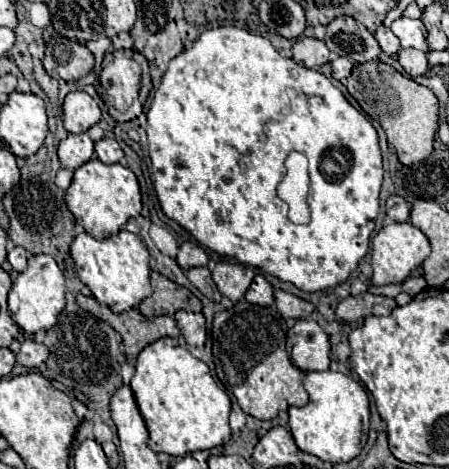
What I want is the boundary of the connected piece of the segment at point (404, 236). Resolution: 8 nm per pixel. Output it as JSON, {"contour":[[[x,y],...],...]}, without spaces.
{"contour":[[[394,222],[384,226],[372,240],[372,284],[384,286],[384,284],[400,284],[404,282],[414,268],[418,268],[430,254],[430,242],[428,238],[410,222]]]}

